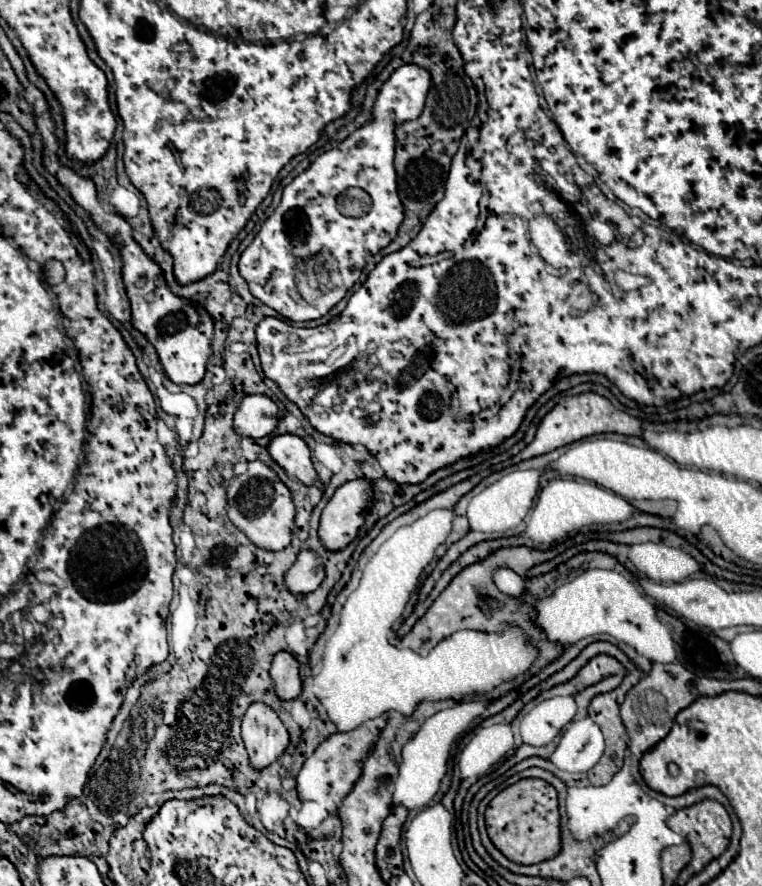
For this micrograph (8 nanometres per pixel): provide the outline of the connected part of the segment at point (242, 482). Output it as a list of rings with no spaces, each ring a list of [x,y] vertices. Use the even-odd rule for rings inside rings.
[[[255,460],[249,464],[247,472],[235,476],[227,488],[227,514],[229,520],[259,548],[263,550],[283,550],[291,542],[295,506],[291,500],[291,492],[279,480],[279,476],[265,466],[263,462]]]

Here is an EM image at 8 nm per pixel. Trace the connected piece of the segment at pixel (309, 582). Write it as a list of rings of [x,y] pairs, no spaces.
[[[301,550],[295,564],[285,574],[285,586],[295,596],[303,596],[317,590],[323,578],[325,578],[325,570],[323,566],[317,564],[315,554],[311,550]]]

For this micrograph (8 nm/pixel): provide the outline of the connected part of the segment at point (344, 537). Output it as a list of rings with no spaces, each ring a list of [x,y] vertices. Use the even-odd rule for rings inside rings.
[[[363,478],[339,486],[321,512],[319,542],[335,552],[343,550],[359,532],[371,508],[371,484]]]

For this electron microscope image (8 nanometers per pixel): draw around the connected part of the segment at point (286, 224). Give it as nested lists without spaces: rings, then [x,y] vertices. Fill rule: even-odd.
[[[417,64],[399,66],[379,88],[377,100],[371,110],[373,118],[357,128],[353,134],[349,134],[345,140],[341,140],[337,148],[331,148],[317,156],[309,164],[309,168],[305,168],[299,176],[293,178],[289,186],[285,186],[281,204],[261,226],[255,240],[245,248],[239,260],[239,272],[249,284],[249,290],[251,294],[255,294],[255,298],[293,322],[321,318],[359,280],[361,270],[367,264],[367,256],[377,254],[397,236],[397,228],[403,220],[403,204],[397,194],[397,174],[393,168],[397,142],[395,126],[419,118],[425,106],[429,86],[431,76],[425,68]],[[349,186],[359,186],[361,190],[357,190],[357,194],[347,194]]]

